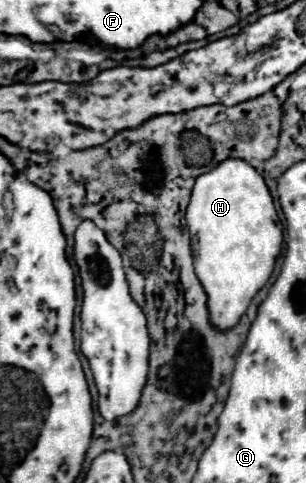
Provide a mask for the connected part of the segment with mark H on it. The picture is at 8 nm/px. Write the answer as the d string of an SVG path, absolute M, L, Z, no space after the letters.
M226 159L212 171L202 173L192 189L192 199L186 209L186 224L192 239L194 269L208 295L212 323L216 323L216 327L234 327L248 309L252 297L270 279L276 257L282 249L282 223L262 175L242 159Z

